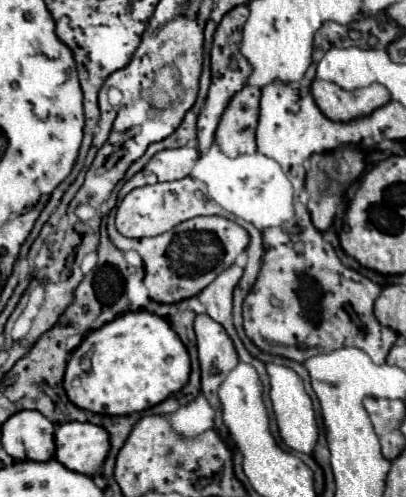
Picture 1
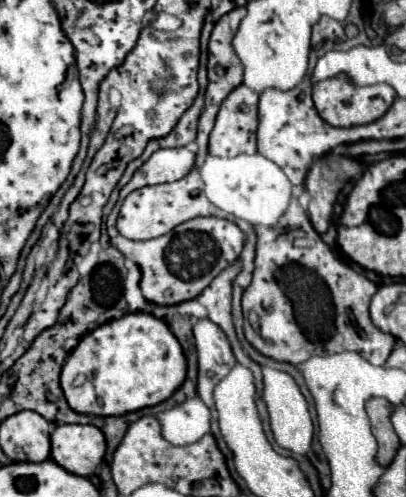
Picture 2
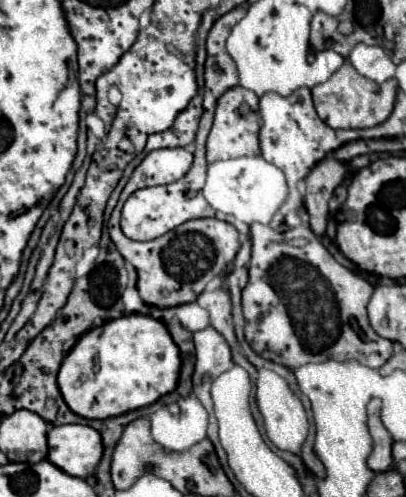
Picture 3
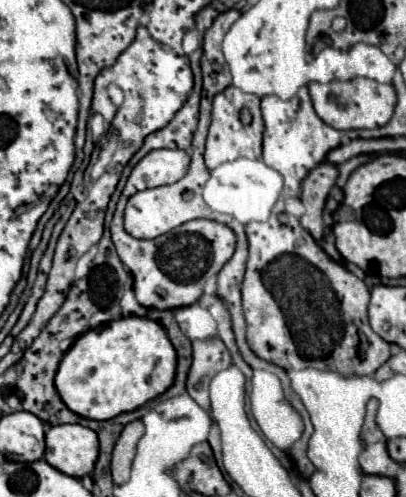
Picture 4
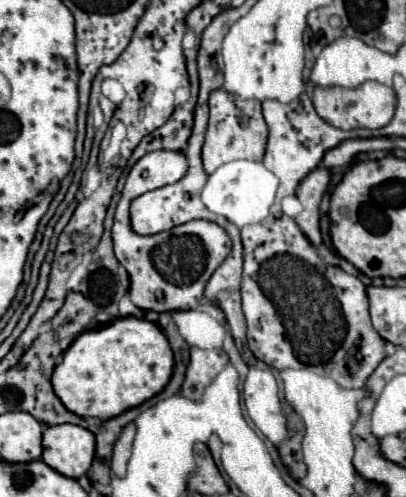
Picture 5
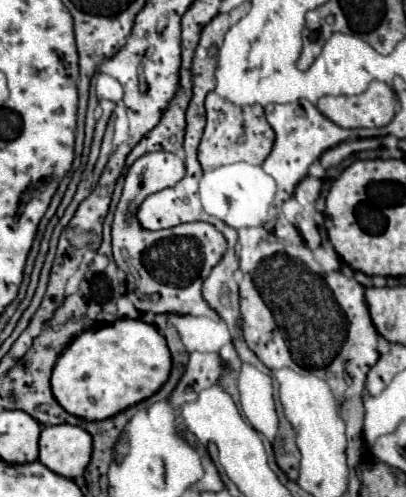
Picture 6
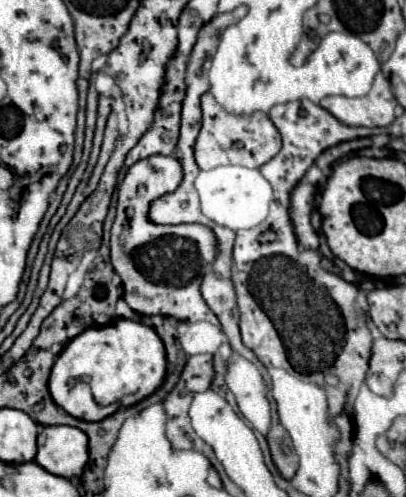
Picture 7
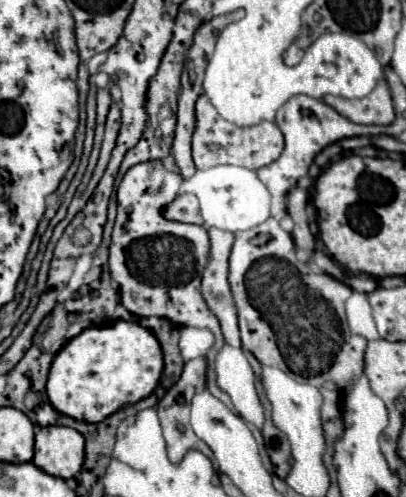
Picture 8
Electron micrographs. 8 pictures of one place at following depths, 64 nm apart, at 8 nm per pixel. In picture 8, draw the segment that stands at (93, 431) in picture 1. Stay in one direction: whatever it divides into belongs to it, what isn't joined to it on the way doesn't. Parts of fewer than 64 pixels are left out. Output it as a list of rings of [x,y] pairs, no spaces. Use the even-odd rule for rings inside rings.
[[[68,426],[38,428],[32,462],[52,476],[74,478],[84,464],[84,436]]]

